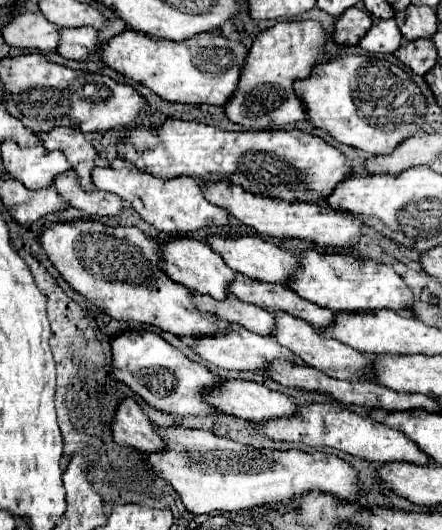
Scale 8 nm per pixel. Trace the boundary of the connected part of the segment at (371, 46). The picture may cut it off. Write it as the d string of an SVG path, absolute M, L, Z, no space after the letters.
M394 19L374 21L372 29L360 39L360 47L372 53L394 53L404 43L404 37Z

